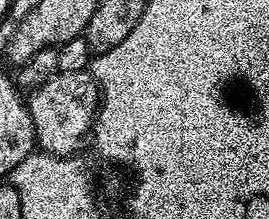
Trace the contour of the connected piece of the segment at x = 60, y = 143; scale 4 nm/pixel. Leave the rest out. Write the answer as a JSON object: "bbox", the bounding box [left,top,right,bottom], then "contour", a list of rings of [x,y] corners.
{"bbox":[28,71,99,158],"contour":[[[92,71],[83,72],[57,72],[52,75],[41,88],[32,93],[32,99],[28,101],[29,113],[33,119],[33,125],[37,131],[36,143],[40,145],[46,153],[56,154],[58,157],[65,158],[81,144],[84,136],[90,135],[93,121],[97,115],[99,107],[99,85],[93,79]]]}

